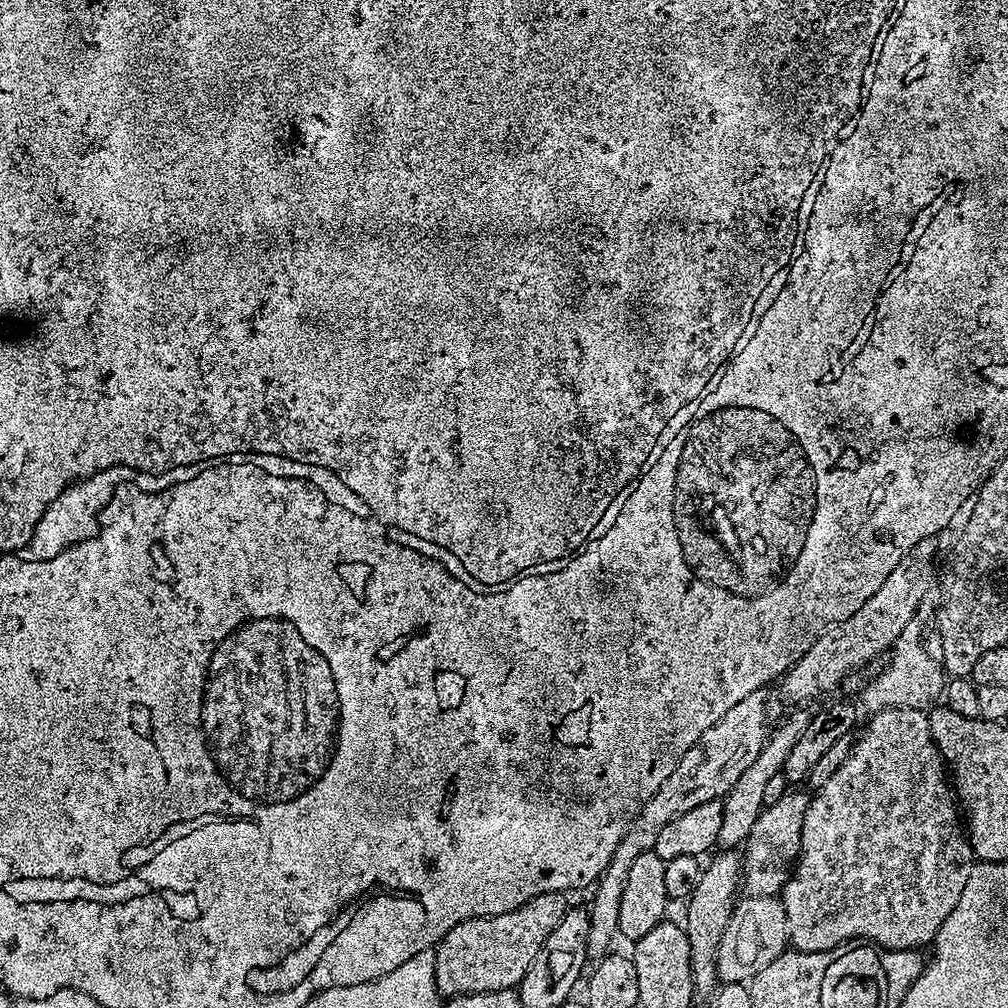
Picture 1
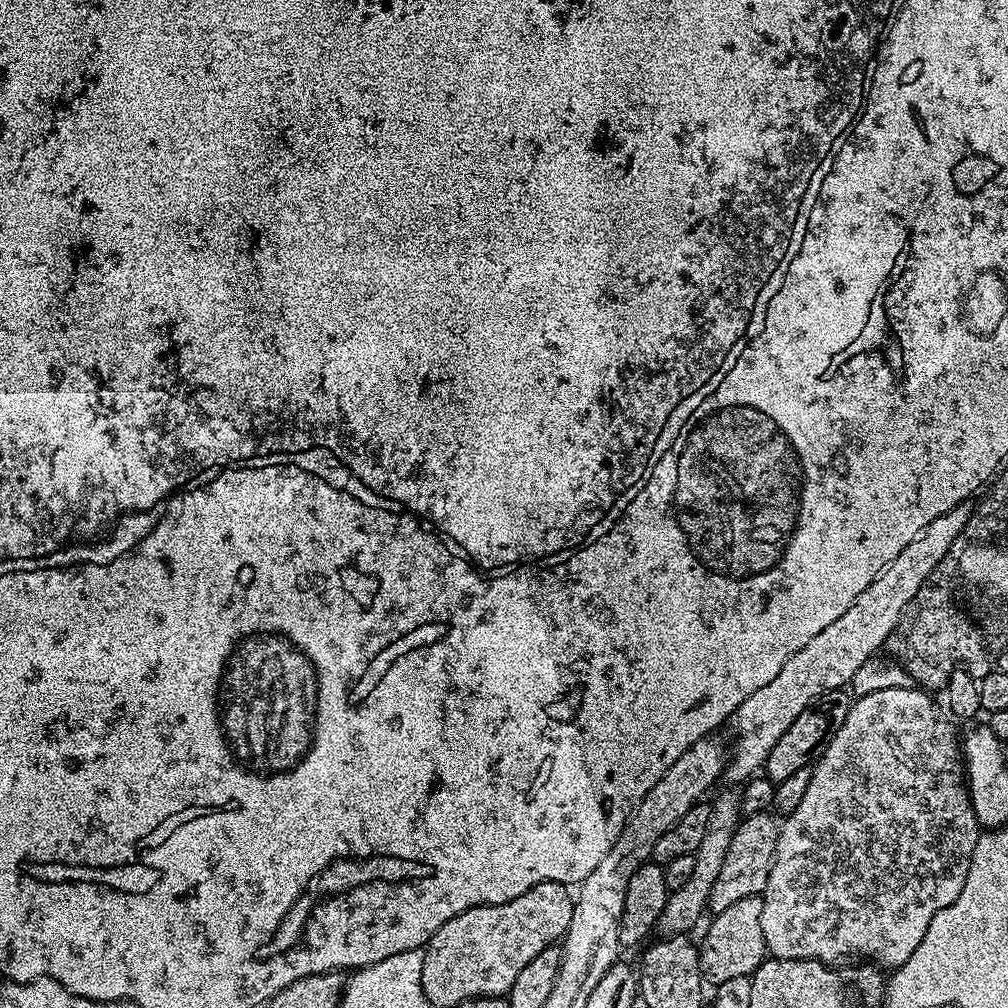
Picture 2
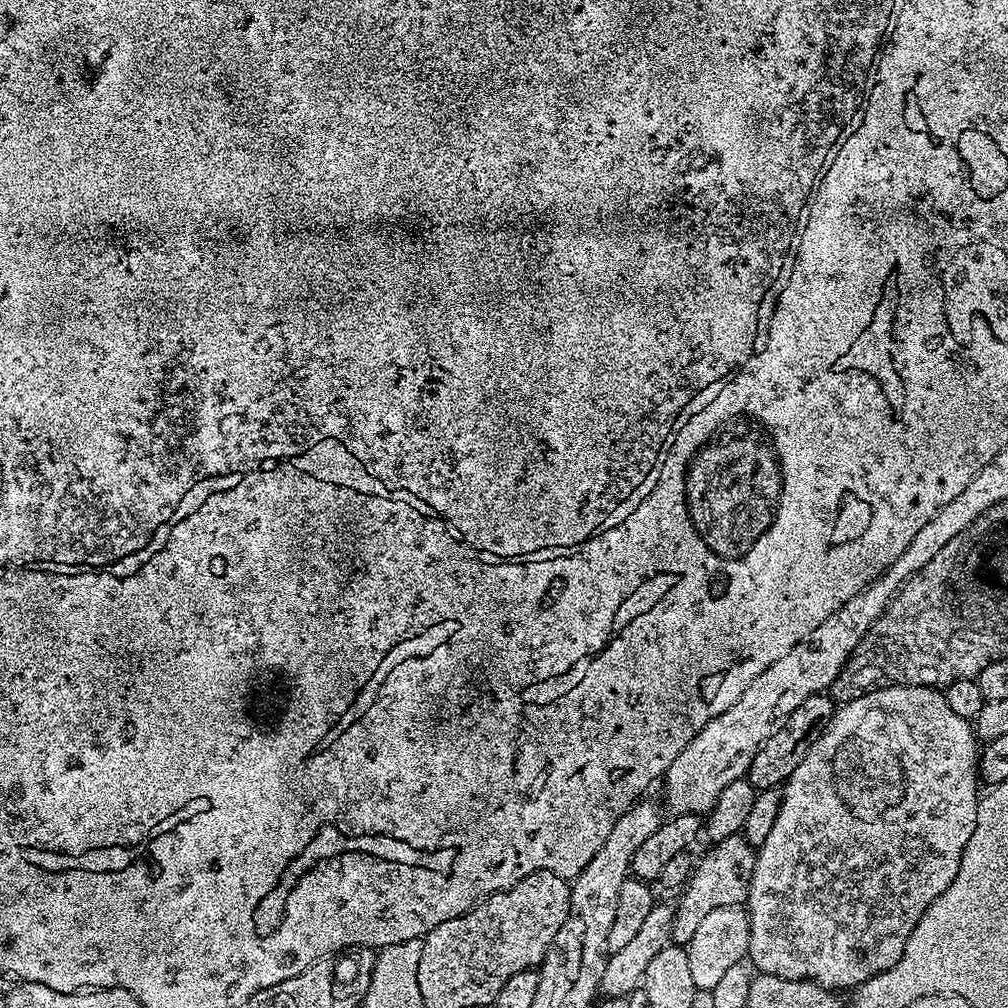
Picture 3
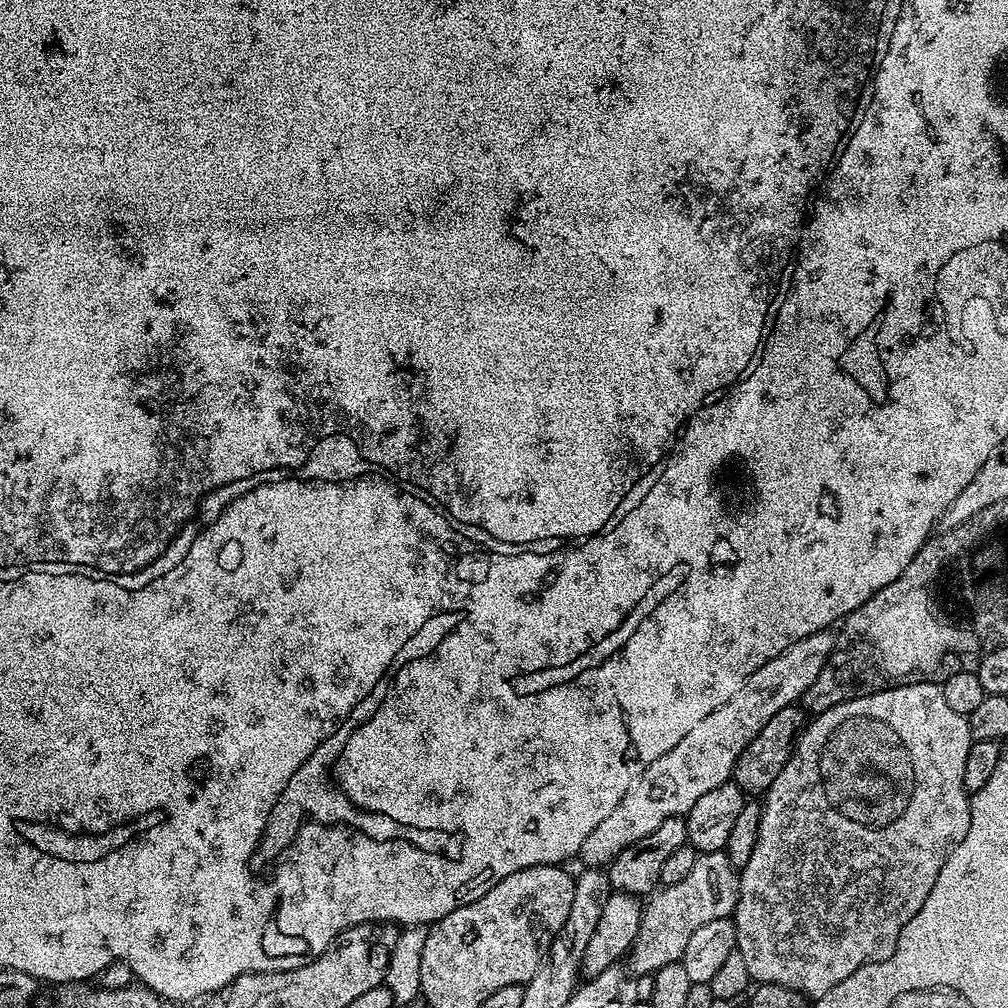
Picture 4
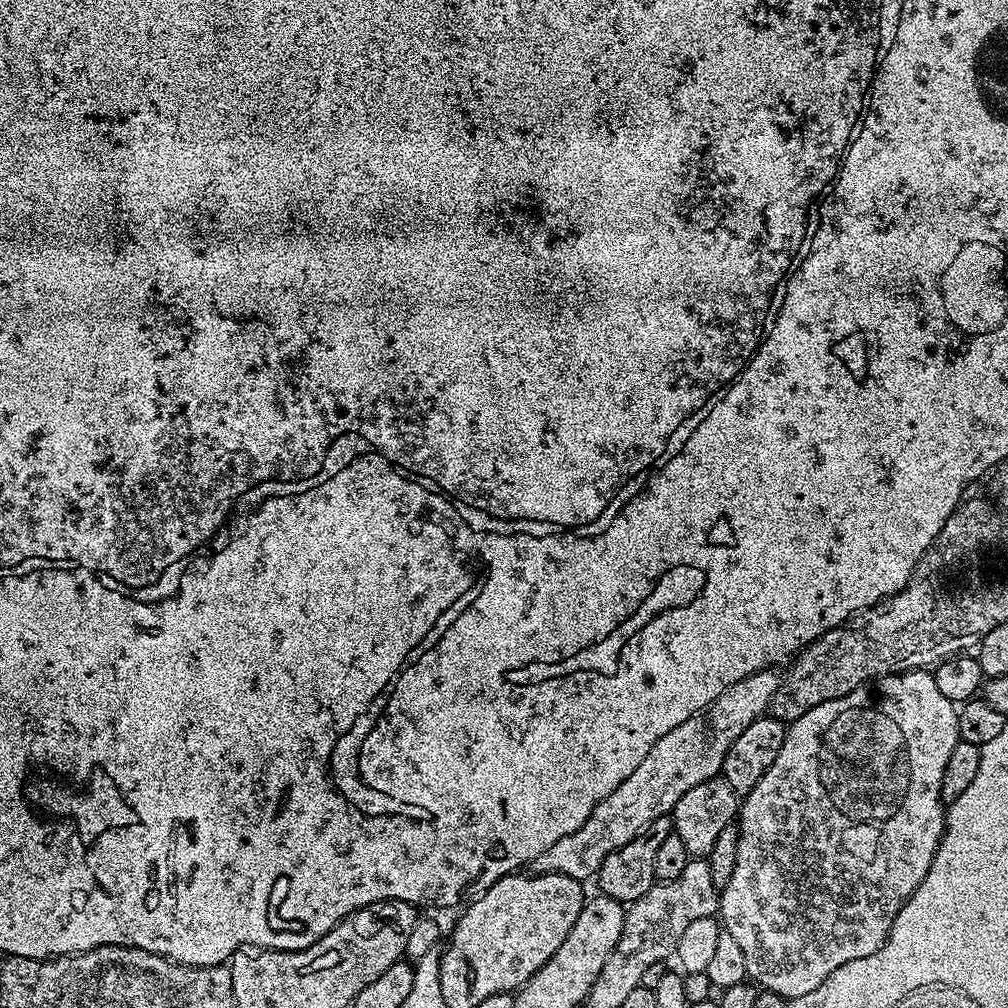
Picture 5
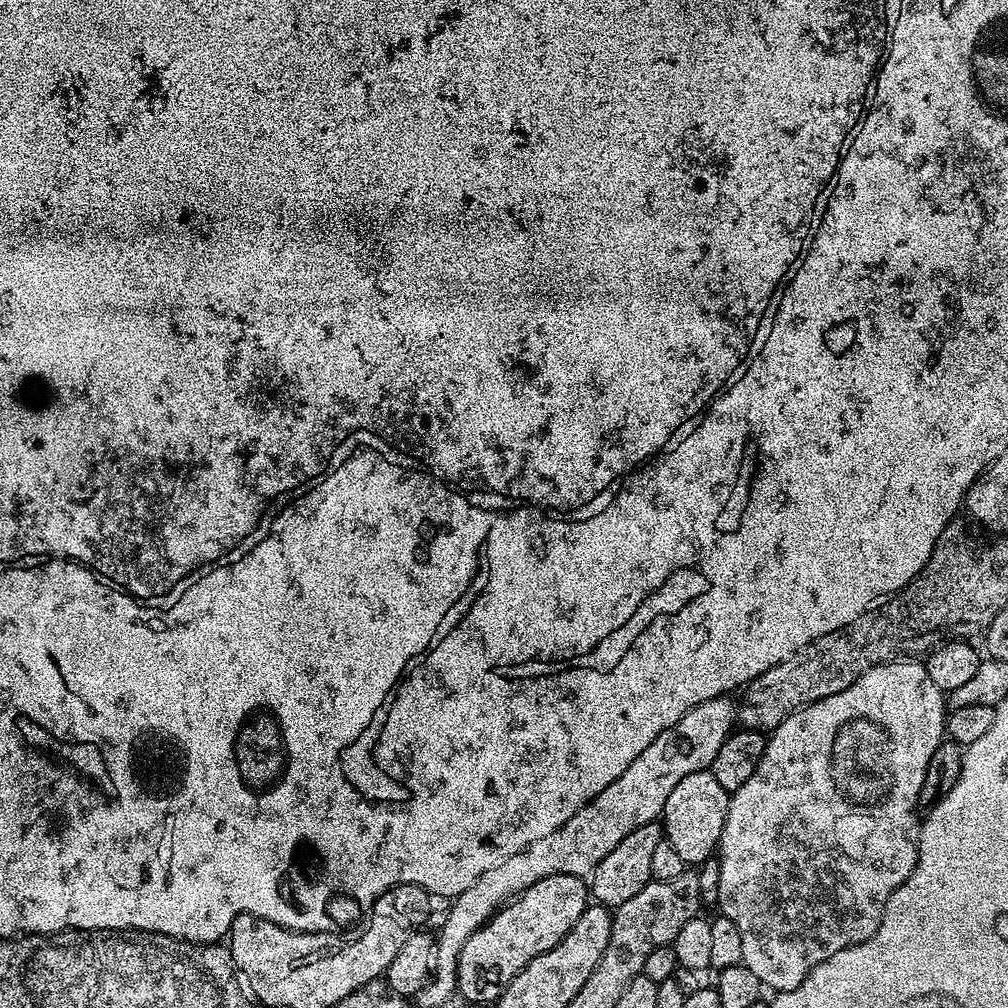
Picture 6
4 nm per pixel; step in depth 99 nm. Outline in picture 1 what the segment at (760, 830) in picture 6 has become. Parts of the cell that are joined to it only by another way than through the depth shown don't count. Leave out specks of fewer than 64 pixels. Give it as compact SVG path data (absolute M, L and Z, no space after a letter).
M892 707L871 713L867 719L869 719L868 725L865 726L864 733L860 737L858 735L855 737L849 756L827 779L826 784L814 792L808 802L806 818L802 818L800 852L790 875L785 879L782 893L788 923L788 939L791 947L798 952L830 952L849 942L871 942L879 947L893 948L899 952L907 948L923 949L923 944L931 945L935 941L942 922L946 922L950 910L958 906L958 898L962 898L962 890L966 890L966 878L970 878L970 870L974 863L972 843L966 835L962 812L958 807L958 800L954 795L944 759L940 756L938 746L930 734L928 712Z

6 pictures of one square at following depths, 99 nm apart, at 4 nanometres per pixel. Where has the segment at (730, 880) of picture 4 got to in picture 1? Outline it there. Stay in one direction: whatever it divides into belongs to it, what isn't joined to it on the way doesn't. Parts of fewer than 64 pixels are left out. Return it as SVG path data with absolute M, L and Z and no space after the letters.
M789 790L778 802L764 804L749 836L742 843L742 888L747 895L779 897L783 893L790 865L800 852L802 818L806 818L810 799L807 791L796 791L800 790Z

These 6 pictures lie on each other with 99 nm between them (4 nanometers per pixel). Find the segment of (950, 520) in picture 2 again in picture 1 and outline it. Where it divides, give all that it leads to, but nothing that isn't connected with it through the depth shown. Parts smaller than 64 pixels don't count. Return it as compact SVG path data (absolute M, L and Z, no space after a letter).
M935 539L918 542L918 546L910 549L902 562L890 570L890 578L882 582L882 586L869 600L862 602L862 606L858 606L850 618L820 635L814 646L810 646L802 658L794 661L782 677L784 692L790 699L812 700L838 687L847 678L851 668L860 668L870 663L875 656L883 657L892 648L907 622L914 617L922 598L926 598L937 583L936 543Z

